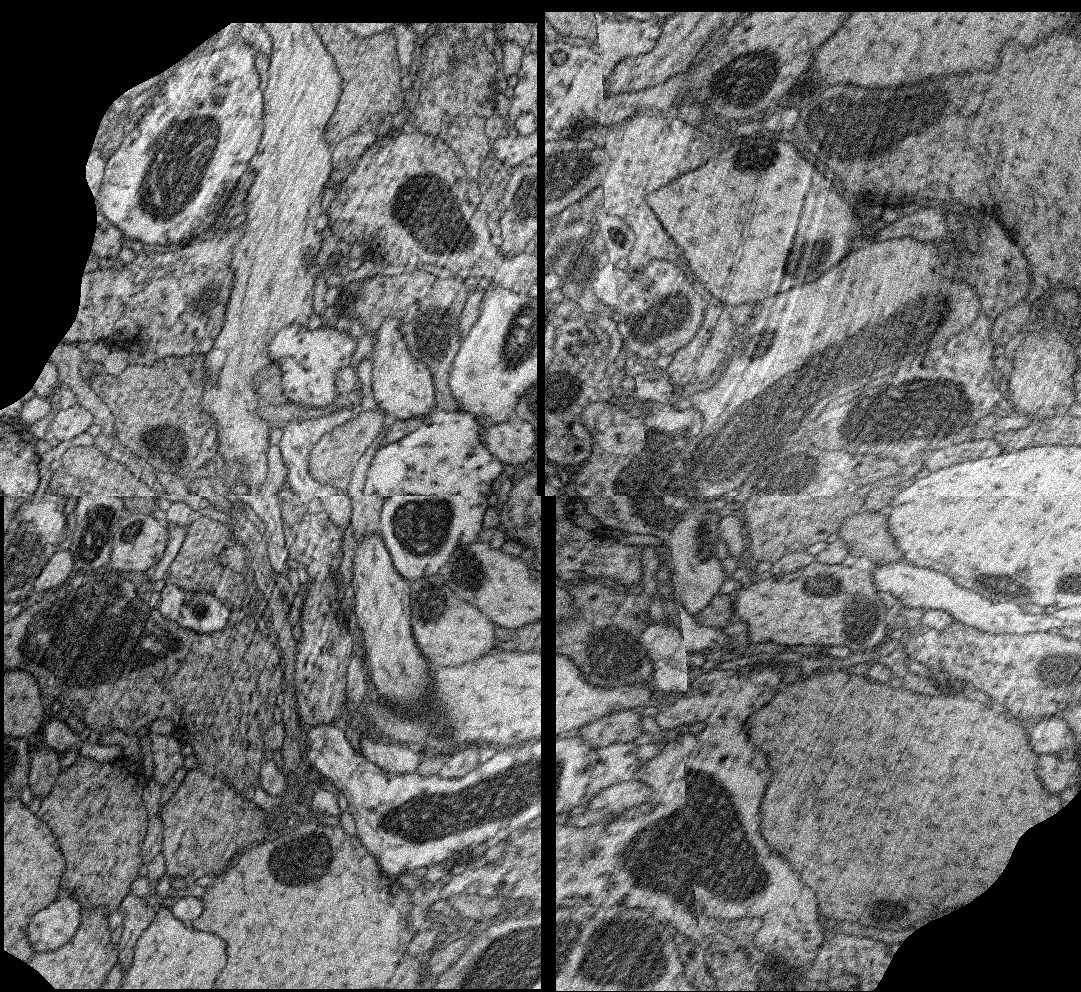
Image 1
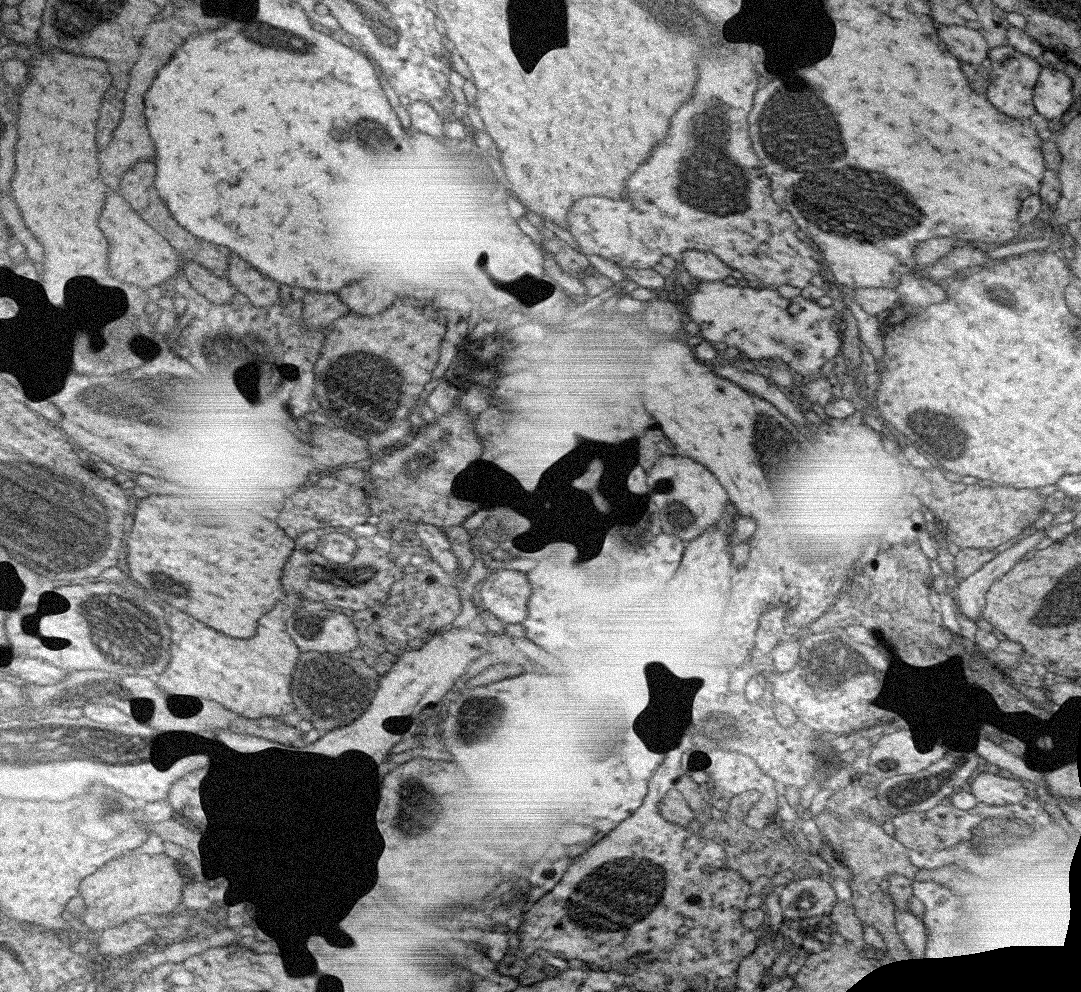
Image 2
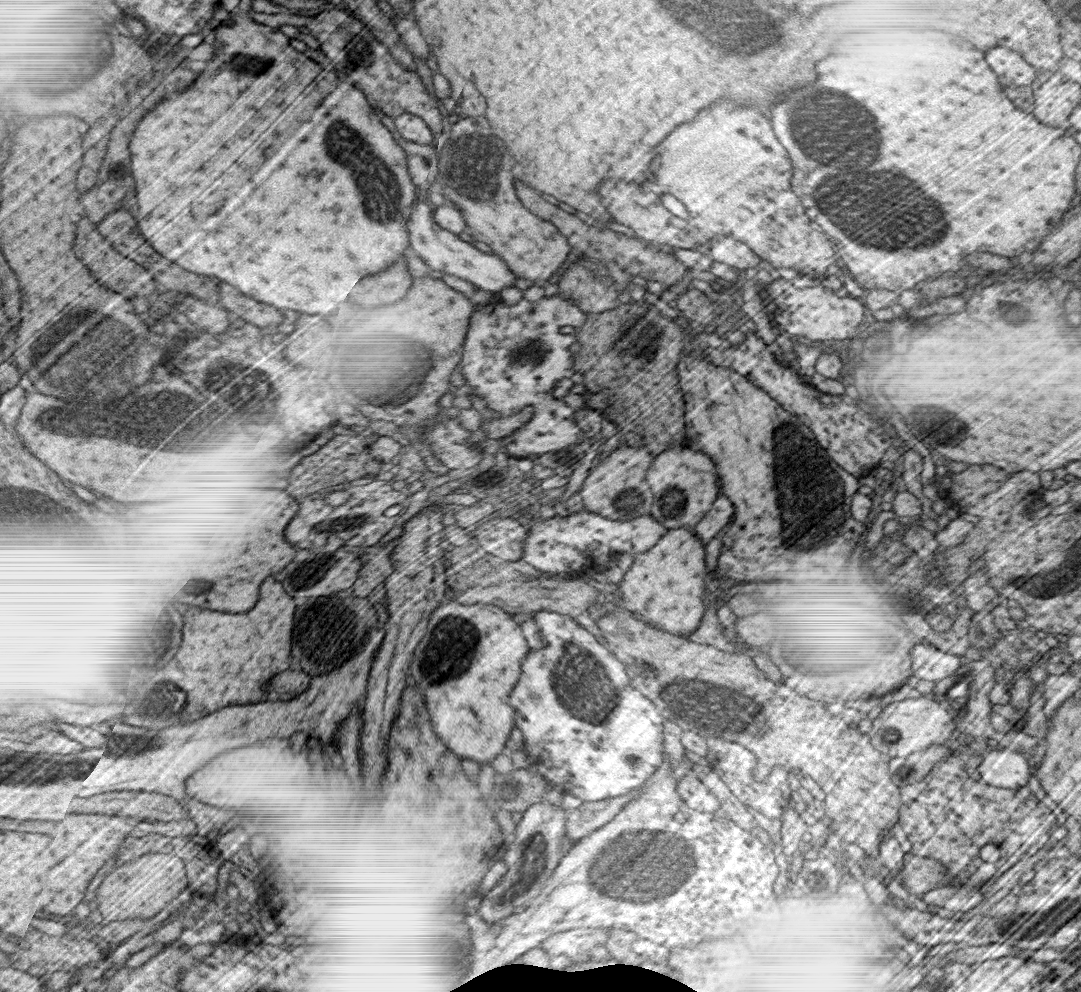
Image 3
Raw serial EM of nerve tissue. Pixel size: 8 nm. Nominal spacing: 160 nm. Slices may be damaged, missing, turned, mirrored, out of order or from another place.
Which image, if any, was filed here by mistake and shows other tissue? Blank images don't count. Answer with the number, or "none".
none

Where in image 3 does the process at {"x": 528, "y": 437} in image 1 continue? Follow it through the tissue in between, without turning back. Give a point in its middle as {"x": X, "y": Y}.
{"x": 505, "y": 540}

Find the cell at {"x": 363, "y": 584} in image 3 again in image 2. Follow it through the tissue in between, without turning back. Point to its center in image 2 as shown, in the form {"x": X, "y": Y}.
{"x": 425, "y": 601}

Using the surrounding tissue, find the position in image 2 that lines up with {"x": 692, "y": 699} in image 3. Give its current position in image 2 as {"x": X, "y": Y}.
{"x": 706, "y": 722}

